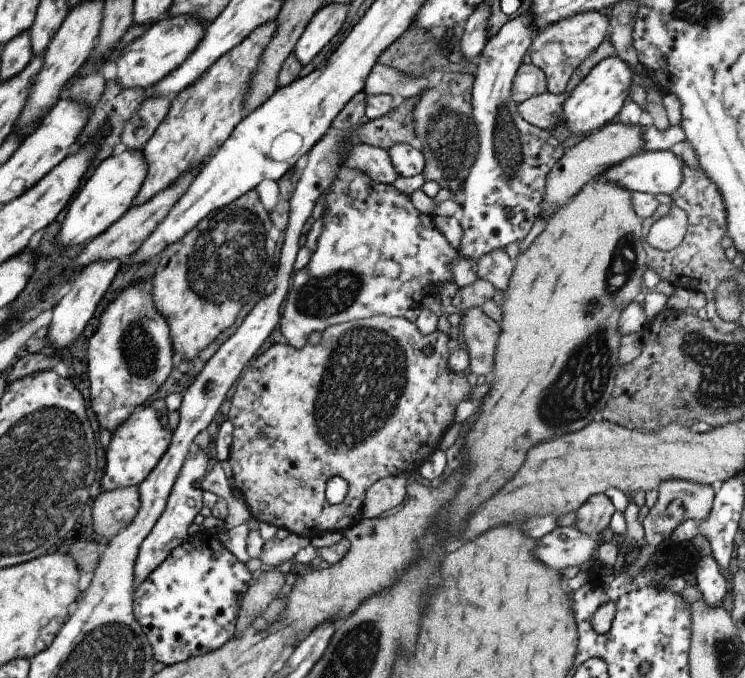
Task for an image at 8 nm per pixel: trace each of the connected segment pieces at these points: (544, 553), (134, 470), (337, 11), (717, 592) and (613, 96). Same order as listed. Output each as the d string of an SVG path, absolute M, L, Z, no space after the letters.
M555 527L535 542L533 556L547 568L563 570L592 560L593 550L593 539L582 535L575 527Z
M142 406L133 409L133 412L120 422L110 434L109 444L104 449L105 468L101 476L101 490L115 490L137 486L150 470L159 462L169 444L172 432L159 423L159 413L152 407Z
M349 3L325 5L315 11L291 53L303 65L307 64L339 32Z
M711 555L701 556L697 560L694 577L696 588L701 593L701 600L707 606L713 607L713 604L721 602L727 590L725 578Z
M617 54L600 60L585 75L585 78L575 86L570 93L564 94L562 106L563 116L561 124L569 128L571 134L578 135L584 132L599 129L605 122L609 122L617 113L623 112L626 105L632 70L624 61L624 56Z

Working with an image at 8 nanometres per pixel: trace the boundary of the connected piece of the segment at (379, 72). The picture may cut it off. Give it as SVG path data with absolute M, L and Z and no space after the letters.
M378 63L369 71L363 92L367 95L392 96L396 101L420 95L426 89L427 77L405 78L399 71Z

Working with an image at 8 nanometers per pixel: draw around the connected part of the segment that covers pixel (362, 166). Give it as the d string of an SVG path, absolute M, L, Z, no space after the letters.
M368 144L353 145L342 164L366 174L372 181L386 185L391 185L399 177L391 166L387 151Z

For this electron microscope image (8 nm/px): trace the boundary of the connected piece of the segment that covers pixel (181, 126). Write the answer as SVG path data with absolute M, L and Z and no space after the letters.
M275 20L260 24L239 44L219 56L196 81L171 98L165 118L141 149L148 167L131 206L143 204L155 193L170 187L181 173L199 161L205 162L227 140L244 115L244 100L253 73L275 31Z

